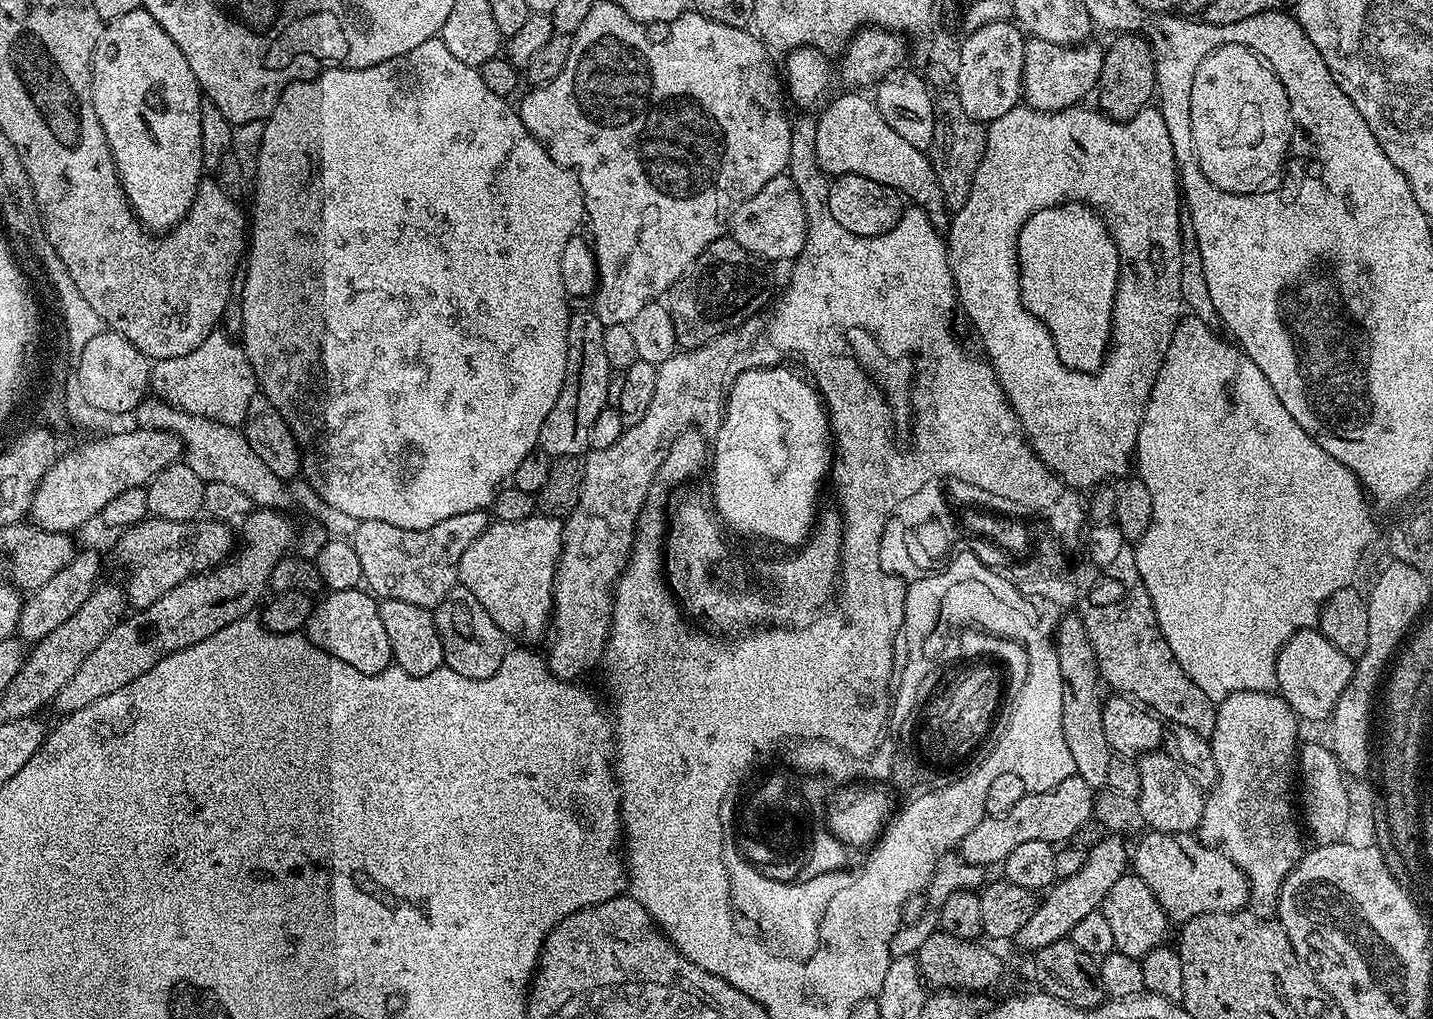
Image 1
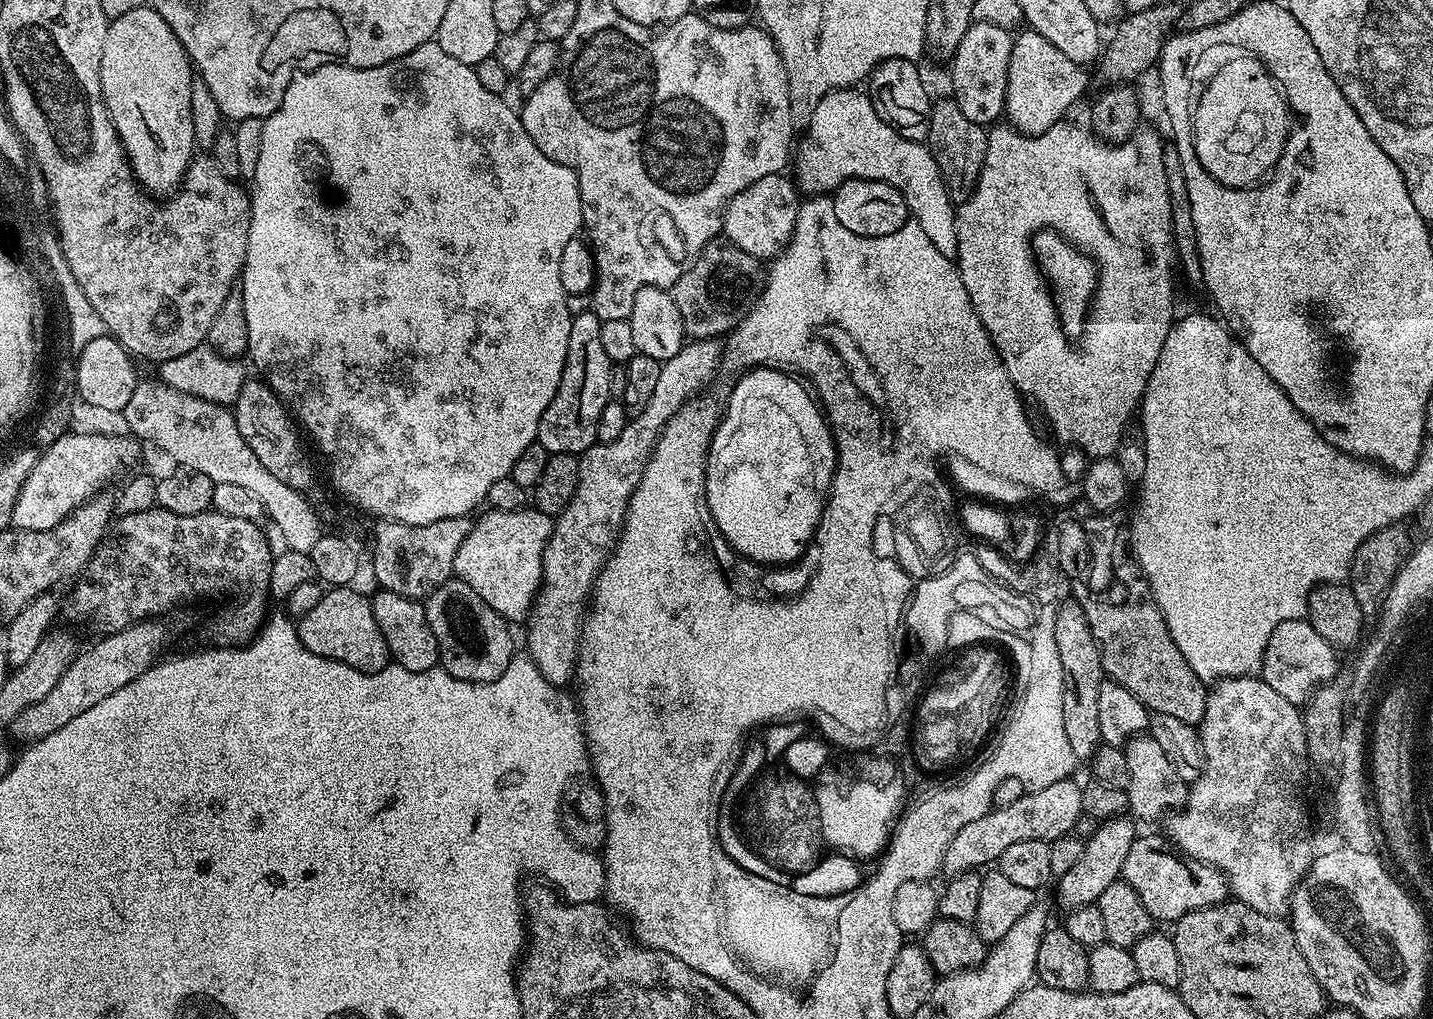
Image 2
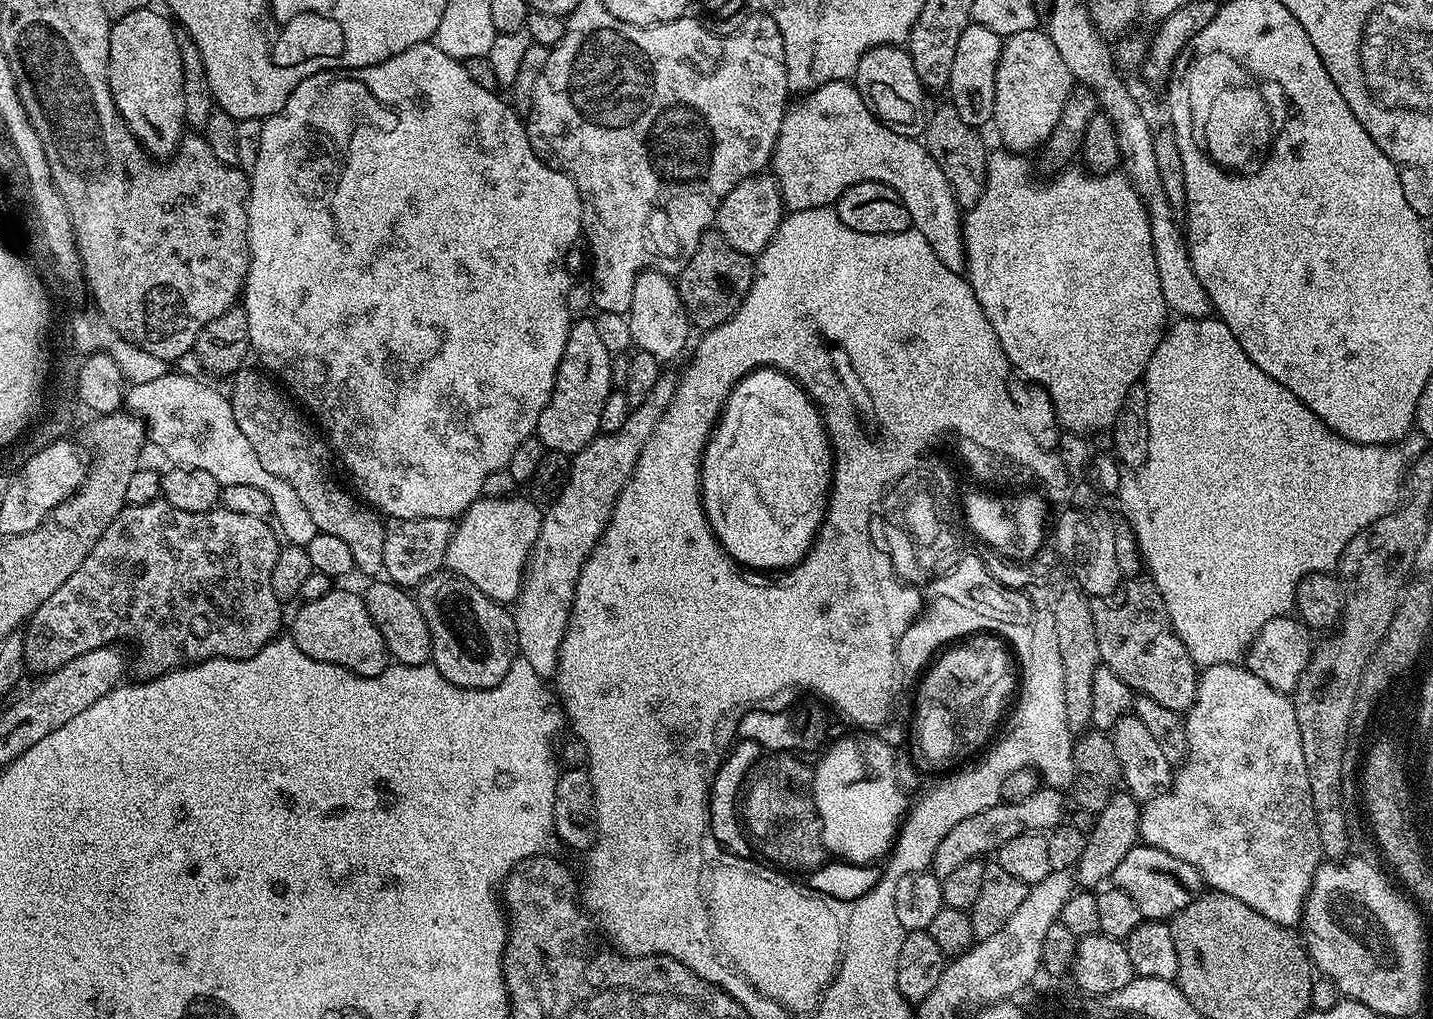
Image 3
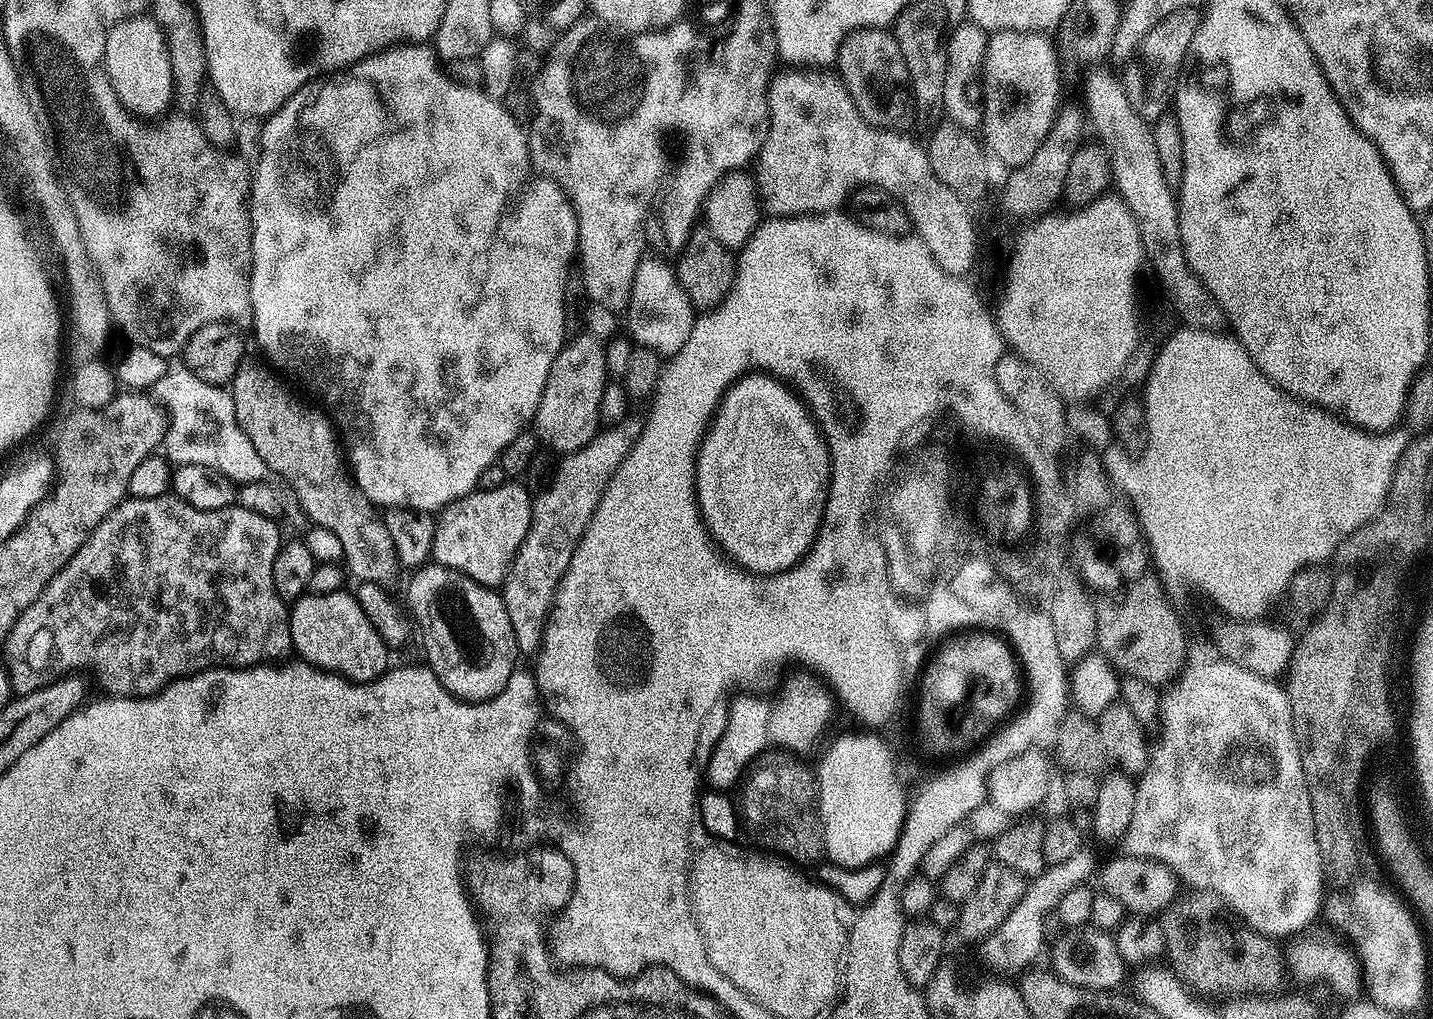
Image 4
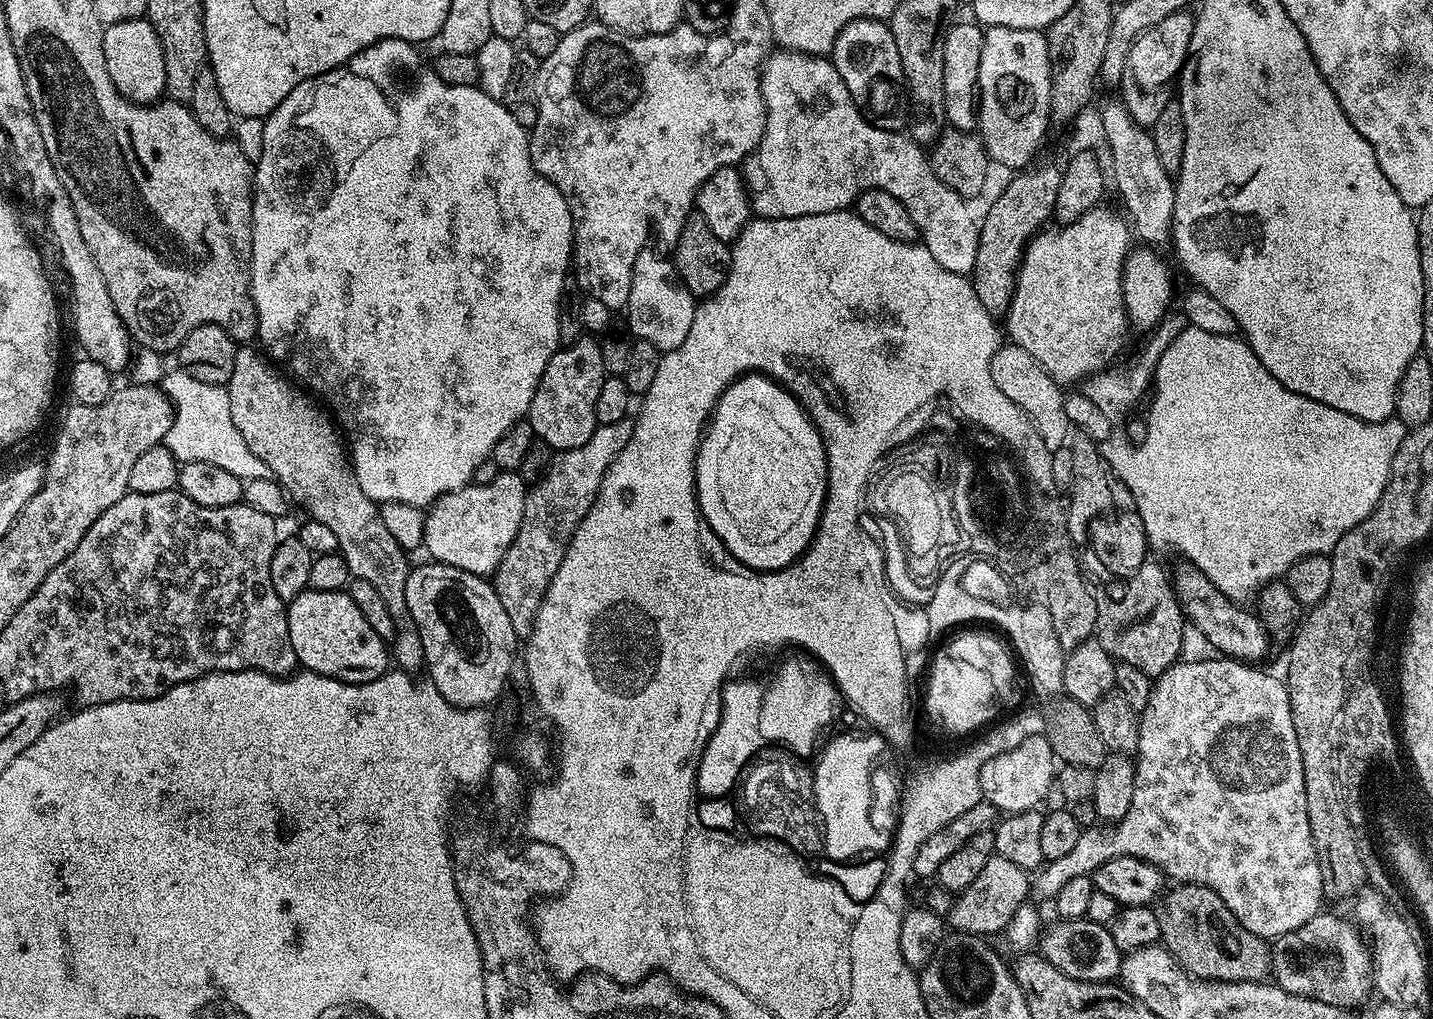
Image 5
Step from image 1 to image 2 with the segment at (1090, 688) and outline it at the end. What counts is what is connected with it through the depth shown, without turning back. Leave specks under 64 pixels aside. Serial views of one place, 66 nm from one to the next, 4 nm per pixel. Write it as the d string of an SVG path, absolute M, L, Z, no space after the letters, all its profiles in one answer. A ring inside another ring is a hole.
M1061 599L1060 609L1054 612L1054 642L1058 646L1058 659L1062 662L1064 676L1062 718L1070 750L1074 750L1077 761L1088 762L1102 743L1098 730L1098 690L1106 683L1106 677L1100 647L1090 630L1090 622L1086 622L1083 603L1079 599L1070 599Z

